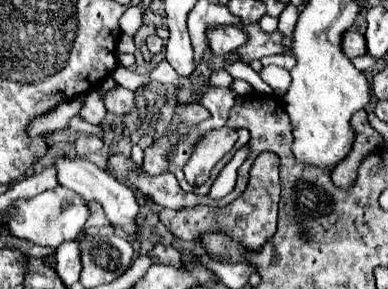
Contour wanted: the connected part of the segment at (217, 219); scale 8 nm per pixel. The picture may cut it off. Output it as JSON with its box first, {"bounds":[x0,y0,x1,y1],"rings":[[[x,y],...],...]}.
{"bounds":[147,151,281,249],"rings":[[[265,151],[251,165],[251,177],[249,177],[249,185],[247,185],[245,193],[239,199],[235,199],[229,207],[213,209],[213,207],[197,205],[197,207],[185,207],[185,209],[179,209],[179,211],[171,211],[171,209],[159,207],[151,199],[147,199],[147,203],[149,203],[149,207],[153,211],[159,213],[159,219],[163,221],[163,225],[175,237],[179,237],[183,241],[199,241],[203,233],[209,233],[209,231],[225,231],[225,233],[229,233],[229,237],[241,241],[247,249],[261,249],[263,243],[269,241],[269,237],[273,237],[273,233],[275,233],[279,197],[281,197],[279,157]]]}

